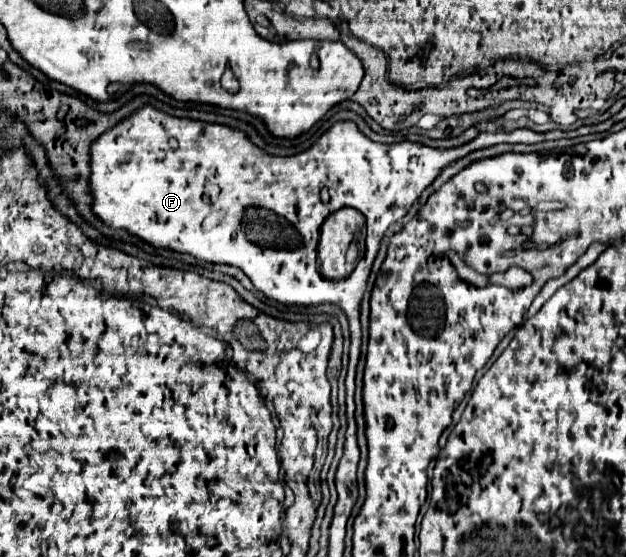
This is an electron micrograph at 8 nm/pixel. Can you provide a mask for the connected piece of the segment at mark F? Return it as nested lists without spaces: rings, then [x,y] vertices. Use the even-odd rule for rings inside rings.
[[[147,103],[141,109],[133,111],[129,117],[125,117],[123,121],[119,121],[117,125],[109,127],[91,143],[89,147],[89,157],[91,157],[89,185],[93,197],[91,211],[107,227],[115,231],[129,231],[157,249],[173,249],[177,253],[187,253],[201,261],[227,263],[239,267],[253,281],[255,289],[259,289],[269,299],[275,299],[279,303],[285,305],[333,303],[341,307],[351,327],[351,353],[349,353],[349,369],[347,369],[345,383],[353,383],[353,391],[355,391],[355,369],[361,355],[359,305],[363,299],[363,291],[367,285],[373,259],[379,251],[379,241],[387,231],[387,227],[405,215],[405,211],[413,205],[413,201],[421,195],[421,191],[441,173],[445,165],[475,149],[489,147],[495,143],[539,143],[547,139],[577,137],[583,133],[597,133],[597,131],[603,131],[603,123],[585,125],[575,131],[547,131],[547,133],[535,133],[531,129],[515,129],[509,133],[479,133],[473,141],[465,145],[451,147],[451,149],[433,149],[409,141],[397,145],[383,145],[383,143],[375,145],[375,141],[367,139],[353,121],[339,121],[329,131],[325,131],[307,151],[291,157],[277,157],[265,153],[239,129],[233,129],[229,125],[219,125],[219,123],[173,117]],[[169,137],[175,137],[179,141],[177,151],[169,151],[167,147]],[[245,205],[265,205],[267,209],[257,207],[257,213],[253,213],[249,211],[251,207],[245,209]],[[341,207],[355,207],[365,215],[369,223],[369,255],[365,255],[357,263],[355,271],[349,277],[339,281],[329,281],[315,267],[317,239],[319,239],[321,223],[327,219],[327,215],[331,215]],[[289,223],[297,231],[297,237],[289,237]],[[285,237],[287,237],[287,247],[261,247],[261,245],[285,245]]]

